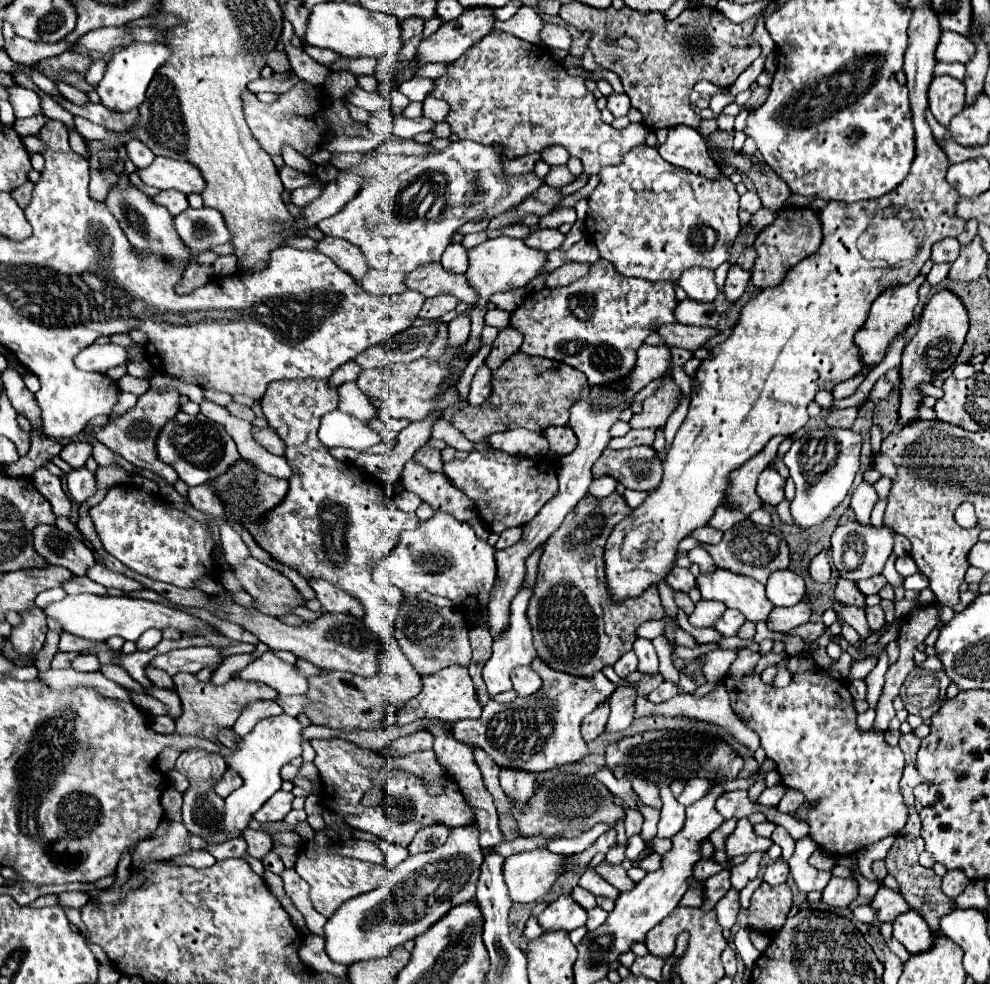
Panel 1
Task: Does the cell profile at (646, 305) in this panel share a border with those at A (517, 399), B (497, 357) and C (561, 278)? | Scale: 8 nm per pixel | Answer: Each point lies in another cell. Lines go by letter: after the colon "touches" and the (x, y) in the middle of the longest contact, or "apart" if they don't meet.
A: touches (558, 361)
B: touches (520, 333)
C: touches (572, 282)

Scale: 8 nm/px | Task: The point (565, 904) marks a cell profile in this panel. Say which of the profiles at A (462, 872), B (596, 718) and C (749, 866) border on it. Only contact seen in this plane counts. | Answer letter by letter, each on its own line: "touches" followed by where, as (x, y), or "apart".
A: apart
B: apart
C: apart

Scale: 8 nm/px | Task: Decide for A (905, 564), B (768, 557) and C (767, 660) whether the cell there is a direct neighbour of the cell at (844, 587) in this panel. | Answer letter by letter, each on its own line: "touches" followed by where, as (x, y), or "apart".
A: apart
B: apart
C: apart

